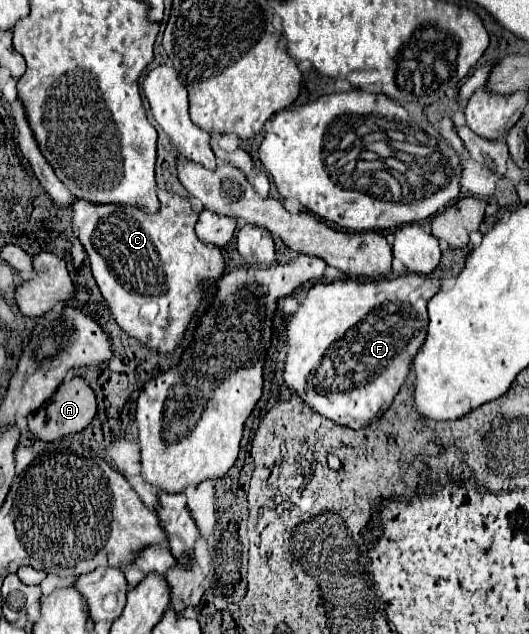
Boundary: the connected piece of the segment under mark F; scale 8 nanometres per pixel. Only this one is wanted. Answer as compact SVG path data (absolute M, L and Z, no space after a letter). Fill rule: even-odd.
M405 273L399 275L395 279L389 281L371 281L371 283L359 283L353 279L339 279L333 283L317 283L315 287L311 287L307 291L307 295L301 299L301 307L295 315L289 317L287 321L287 359L285 359L285 385L293 391L299 393L299 397L313 407L315 411L319 411L323 417L339 423L339 425L347 425L351 429L363 429L367 427L377 413L385 413L389 409L389 405L393 403L393 397L399 393L399 389L405 385L409 373L411 373L411 359L419 353L419 347L423 347L423 339L427 337L427 301L439 291L441 287L441 279L439 277L431 277L431 275L417 275L417 273Z

